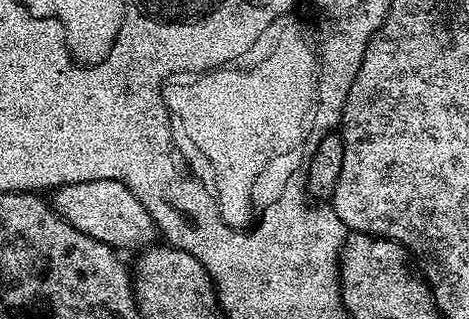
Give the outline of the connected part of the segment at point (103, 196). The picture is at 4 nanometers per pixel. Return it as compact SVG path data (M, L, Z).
M91 180L64 184L61 188L55 189L53 196L56 197L51 197L50 203L62 219L70 222L74 230L82 230L82 234L106 246L117 250L143 250L157 243L158 233L154 218L146 214L146 208L122 182Z

